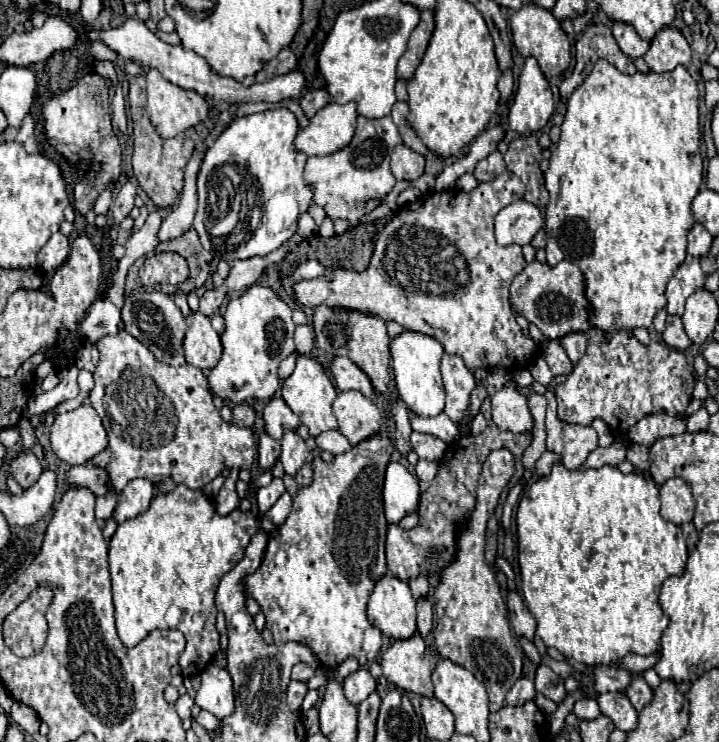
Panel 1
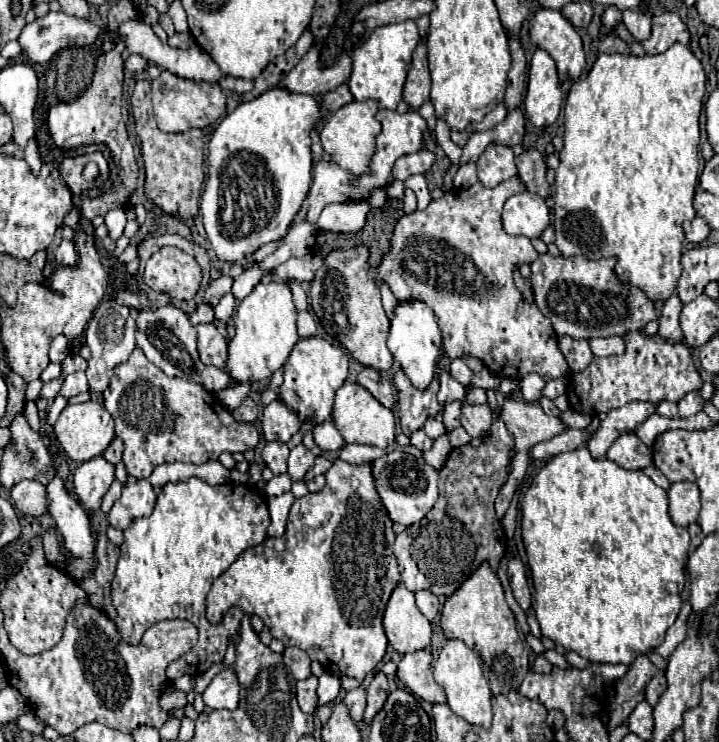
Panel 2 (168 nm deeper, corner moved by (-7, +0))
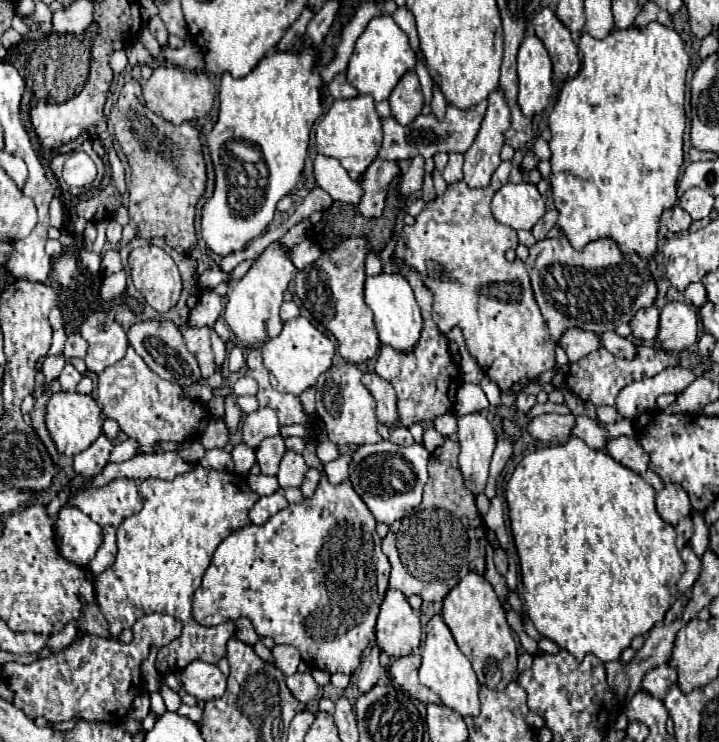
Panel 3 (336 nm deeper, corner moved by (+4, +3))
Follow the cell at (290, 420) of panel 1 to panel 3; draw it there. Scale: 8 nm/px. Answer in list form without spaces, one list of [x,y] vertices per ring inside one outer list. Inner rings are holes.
[[[260,407],[254,413],[248,413],[242,421],[242,439],[252,449],[256,449],[262,439],[274,437],[278,433],[280,433],[280,423],[276,411],[270,407]]]

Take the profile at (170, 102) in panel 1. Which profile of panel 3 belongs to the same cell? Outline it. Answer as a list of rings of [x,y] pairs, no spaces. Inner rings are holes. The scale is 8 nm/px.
[[[158,65],[152,77],[142,83],[142,91],[148,109],[172,125],[180,125],[184,121],[194,121],[208,115],[216,95],[214,83],[204,73],[194,73],[172,65]]]

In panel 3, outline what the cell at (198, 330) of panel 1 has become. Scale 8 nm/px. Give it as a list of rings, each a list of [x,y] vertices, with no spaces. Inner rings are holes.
[[[188,327],[188,329],[184,329],[184,341],[186,341],[188,351],[198,359],[202,377],[208,379],[216,371],[208,327]]]

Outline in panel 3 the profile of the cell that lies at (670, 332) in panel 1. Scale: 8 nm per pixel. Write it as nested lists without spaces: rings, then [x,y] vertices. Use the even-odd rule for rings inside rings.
[[[656,305],[640,309],[636,317],[630,321],[632,335],[642,341],[654,341],[658,335],[658,317],[660,317],[660,311]]]

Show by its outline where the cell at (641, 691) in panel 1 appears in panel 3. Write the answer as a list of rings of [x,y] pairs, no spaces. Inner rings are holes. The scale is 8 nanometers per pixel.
[[[666,663],[660,667],[654,667],[646,673],[644,681],[642,681],[642,689],[652,695],[654,699],[664,699],[670,685],[674,685],[676,681],[676,671]]]

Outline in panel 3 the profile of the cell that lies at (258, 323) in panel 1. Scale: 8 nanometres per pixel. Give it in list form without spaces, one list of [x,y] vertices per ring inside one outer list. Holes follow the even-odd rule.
[[[272,243],[260,259],[252,265],[252,269],[232,285],[232,291],[226,295],[226,311],[224,319],[230,325],[232,333],[236,335],[238,345],[250,349],[250,347],[262,347],[266,341],[280,335],[282,319],[280,319],[280,305],[282,295],[294,275],[296,267],[290,263],[290,259],[284,253],[284,247],[278,243]]]

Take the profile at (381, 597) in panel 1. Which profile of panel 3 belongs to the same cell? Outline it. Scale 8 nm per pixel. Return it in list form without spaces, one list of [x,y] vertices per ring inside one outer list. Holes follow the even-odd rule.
[[[388,589],[376,623],[378,647],[390,657],[404,657],[418,651],[420,635],[420,619],[408,605],[404,593],[398,589]]]

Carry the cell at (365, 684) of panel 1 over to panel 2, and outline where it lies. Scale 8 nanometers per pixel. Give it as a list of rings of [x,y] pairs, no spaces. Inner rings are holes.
[[[355,688],[355,690],[349,690],[345,700],[343,700],[343,704],[349,708],[349,714],[357,726],[363,726],[365,698],[367,698],[367,692],[363,688]]]

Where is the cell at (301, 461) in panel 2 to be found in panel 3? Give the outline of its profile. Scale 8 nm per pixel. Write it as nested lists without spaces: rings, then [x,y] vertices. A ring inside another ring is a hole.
[[[286,451],[282,461],[280,461],[280,471],[278,471],[278,481],[280,487],[300,487],[304,473],[308,471],[308,465],[304,463],[304,457],[296,451]]]

